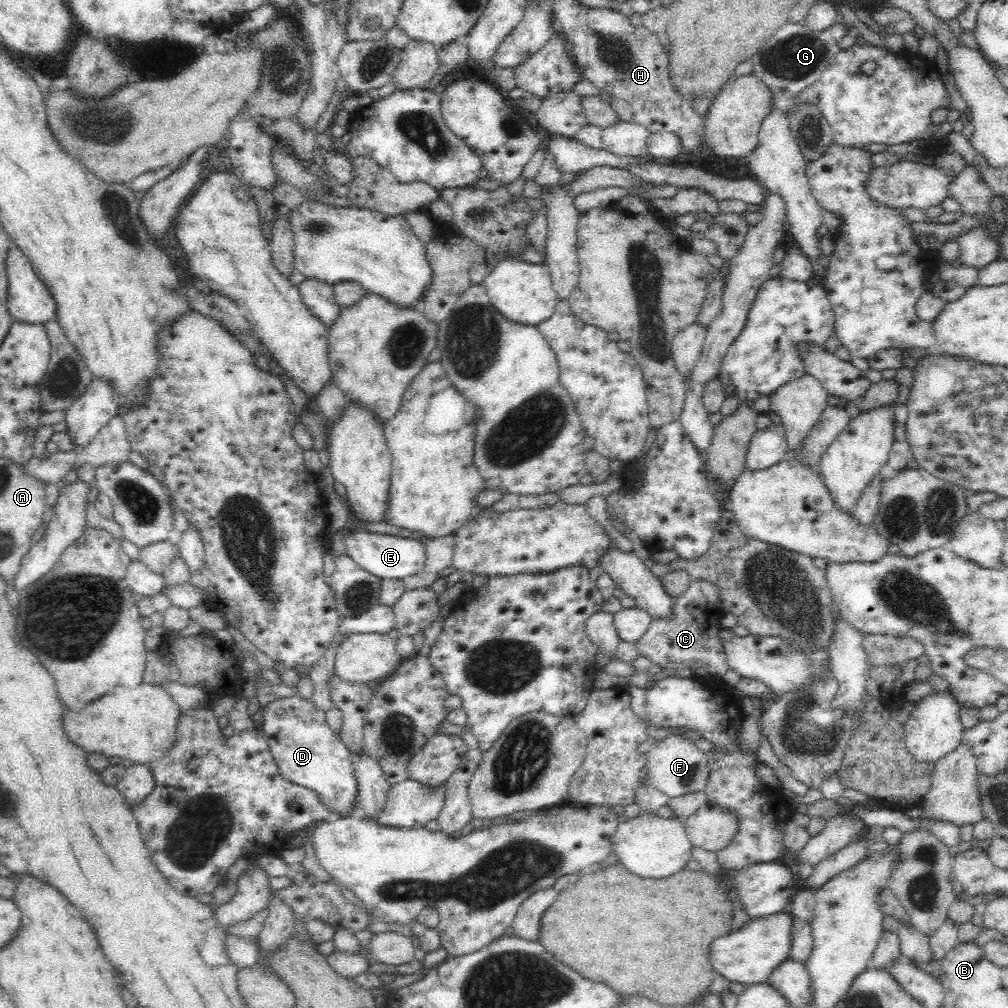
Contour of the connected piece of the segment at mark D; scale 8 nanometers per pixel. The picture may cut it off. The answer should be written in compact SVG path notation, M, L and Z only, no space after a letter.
M299 694L282 697L261 709L262 731L284 778L318 793L318 798L336 816L350 816L358 808L353 754L326 722L326 713Z

